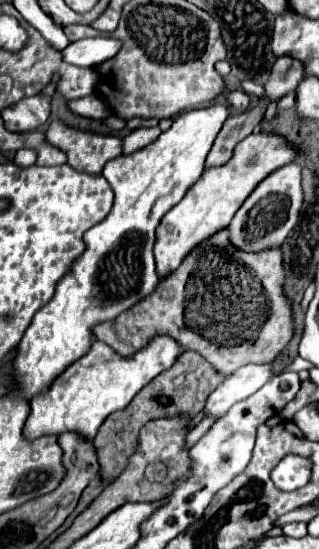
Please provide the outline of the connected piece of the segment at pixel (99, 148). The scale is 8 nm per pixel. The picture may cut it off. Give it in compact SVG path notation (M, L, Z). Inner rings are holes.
M51 122L45 136L51 144L67 152L69 164L79 172L99 174L107 160L113 160L123 152L121 138L73 130L61 122Z

